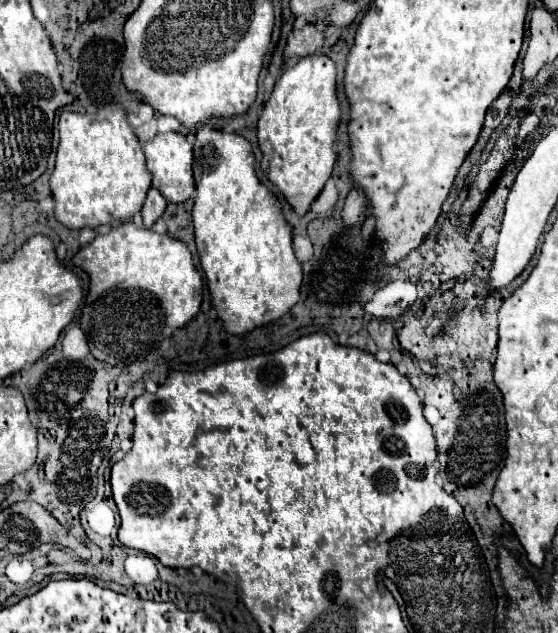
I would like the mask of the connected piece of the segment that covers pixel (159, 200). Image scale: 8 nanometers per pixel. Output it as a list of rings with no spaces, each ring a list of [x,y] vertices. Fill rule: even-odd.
[[[151,188],[149,194],[147,194],[143,212],[141,212],[141,214],[143,214],[143,226],[145,226],[145,228],[151,228],[151,226],[155,224],[155,220],[163,216],[165,206],[167,206],[167,200],[165,200],[155,188]]]

